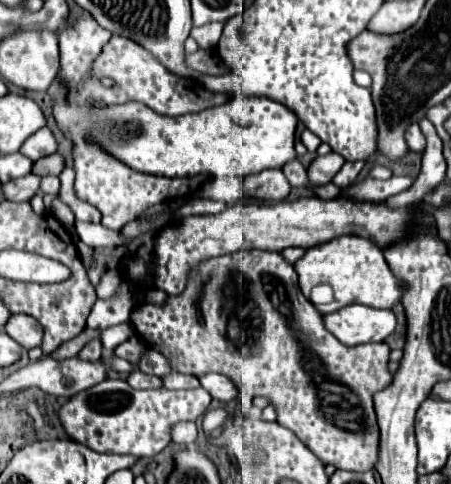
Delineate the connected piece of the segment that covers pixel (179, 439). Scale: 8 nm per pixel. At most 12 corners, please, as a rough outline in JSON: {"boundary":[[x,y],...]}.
{"boundary":[[191,421],[177,423],[171,429],[171,441],[193,445],[197,427]]}

